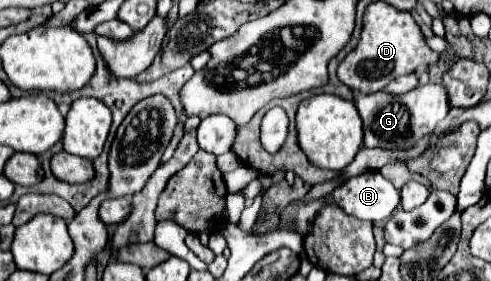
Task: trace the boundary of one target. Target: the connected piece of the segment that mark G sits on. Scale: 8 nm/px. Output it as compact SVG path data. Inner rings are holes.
M441 84L417 86L407 94L391 96L389 92L363 94L355 92L353 102L363 120L363 144L365 148L385 148L385 150L407 150L415 146L421 138L429 136L437 124L449 114L447 92Z

